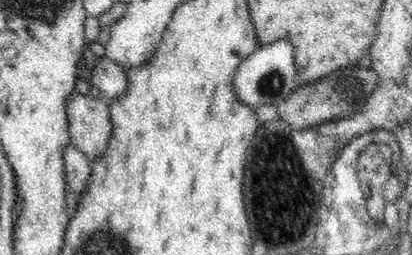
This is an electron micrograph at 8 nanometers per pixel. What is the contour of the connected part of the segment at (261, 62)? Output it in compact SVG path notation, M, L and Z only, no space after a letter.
M276 41L264 47L258 45L242 63L239 63L234 74L233 92L242 103L250 107L270 105L277 108L294 88L301 84L302 80L295 66L294 47L288 41Z

